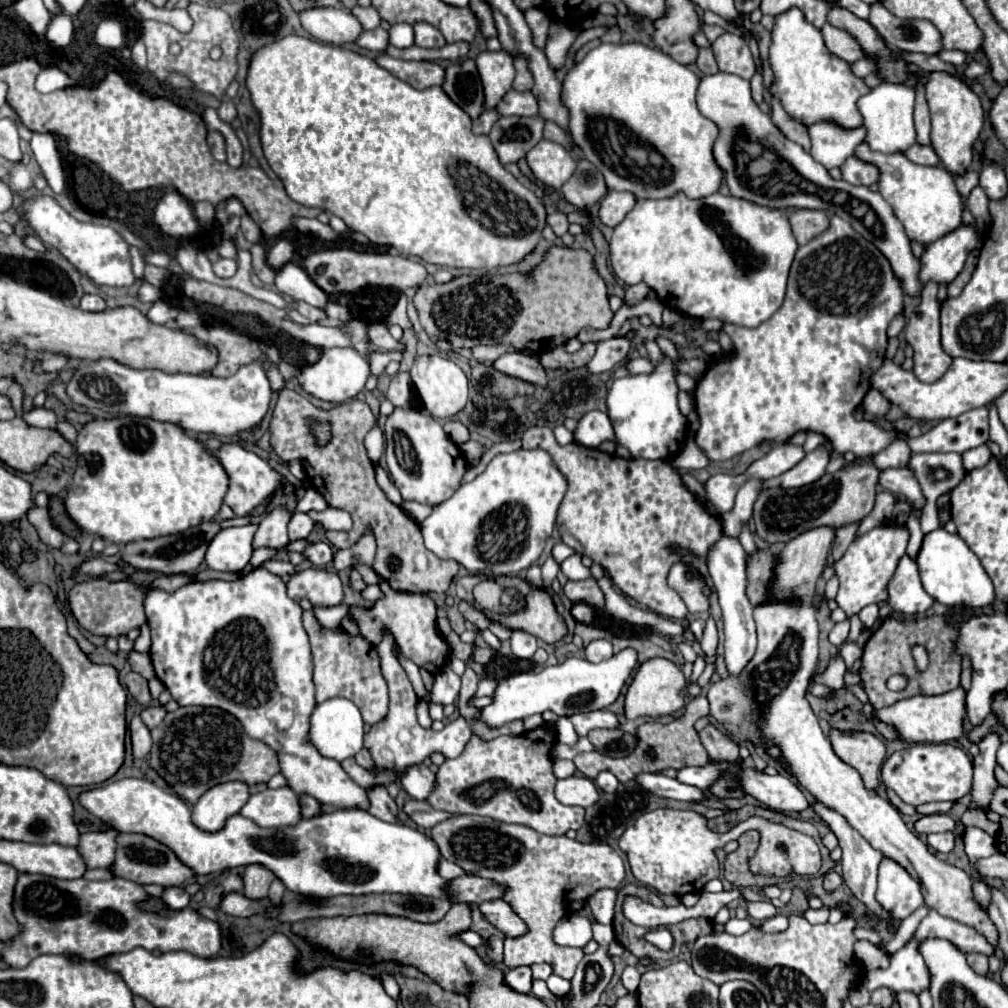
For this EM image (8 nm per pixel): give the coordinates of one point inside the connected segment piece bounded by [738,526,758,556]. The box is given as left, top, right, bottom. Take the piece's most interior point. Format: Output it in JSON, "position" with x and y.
{"position":[746,539]}

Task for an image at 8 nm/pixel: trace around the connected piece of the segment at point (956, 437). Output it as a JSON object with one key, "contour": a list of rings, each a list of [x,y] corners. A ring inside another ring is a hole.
{"contour":[[[974,408],[958,418],[938,422],[918,438],[910,438],[912,452],[966,452],[988,440],[988,408]]]}

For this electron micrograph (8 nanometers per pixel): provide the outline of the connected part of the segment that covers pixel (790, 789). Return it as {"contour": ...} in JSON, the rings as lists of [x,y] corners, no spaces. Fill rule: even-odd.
{"contour":[[[740,768],[736,774],[740,788],[776,812],[802,812],[808,798],[800,786],[786,774],[768,776],[754,768]]]}

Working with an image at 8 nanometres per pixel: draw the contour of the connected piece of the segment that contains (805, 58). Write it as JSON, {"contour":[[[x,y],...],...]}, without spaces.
{"contour":[[[798,8],[776,16],[770,46],[770,64],[776,78],[772,92],[780,98],[784,110],[792,118],[806,126],[818,120],[832,120],[844,128],[862,126],[862,116],[856,108],[856,100],[870,88],[850,72],[850,64],[838,60],[826,50],[820,30],[808,24]]]}

